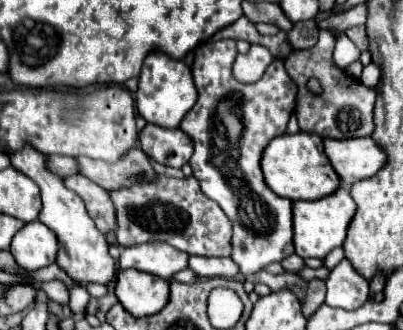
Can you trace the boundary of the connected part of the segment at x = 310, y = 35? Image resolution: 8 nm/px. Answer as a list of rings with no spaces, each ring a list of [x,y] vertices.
[[[314,21],[296,23],[290,29],[290,43],[294,49],[310,49],[318,41],[318,27]]]

